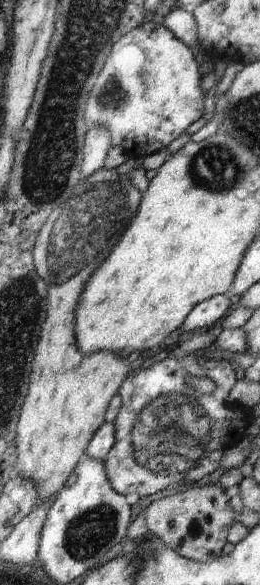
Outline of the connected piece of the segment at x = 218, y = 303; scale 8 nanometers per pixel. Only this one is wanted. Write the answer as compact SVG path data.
M223 294L212 296L197 303L182 321L180 331L202 332L230 312L229 301Z

